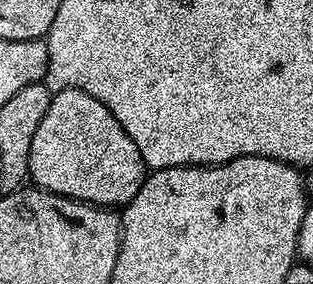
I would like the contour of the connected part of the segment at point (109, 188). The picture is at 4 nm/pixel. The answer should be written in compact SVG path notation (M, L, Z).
M62 89L52 96L49 111L33 135L33 147L29 147L27 171L38 188L96 207L128 205L149 172L137 143L113 119L109 107L80 89Z

